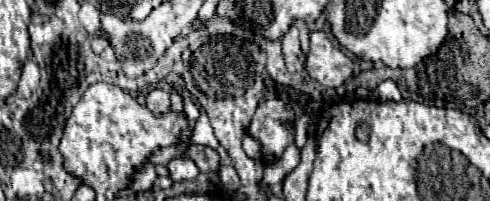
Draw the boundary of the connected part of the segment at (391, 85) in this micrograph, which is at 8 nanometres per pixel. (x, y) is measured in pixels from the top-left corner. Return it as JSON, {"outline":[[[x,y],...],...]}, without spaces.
{"outline":[[[391,80],[381,82],[381,84],[375,88],[375,96],[377,96],[379,100],[383,100],[383,102],[387,102],[387,100],[401,102],[401,92],[399,92],[397,84],[395,84],[395,82],[391,82]]]}

